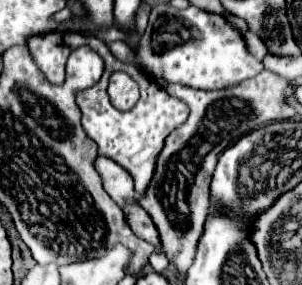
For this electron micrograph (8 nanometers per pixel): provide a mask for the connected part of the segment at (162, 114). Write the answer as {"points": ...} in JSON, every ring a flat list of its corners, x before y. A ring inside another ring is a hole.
{"points":[[85,37,81,43,91,47,95,53,99,53,99,57,105,63,103,79,97,83,97,87,85,89,79,95,79,107,81,107,81,113,83,113,83,131,87,133,89,139,93,139,97,143,99,155,105,155,105,157,113,159,115,163,119,163,133,177,135,191,143,197,143,193,147,191,147,187,149,187,149,183,153,179,157,157,159,157,159,153,161,153,161,149,165,145,165,137,177,125,181,125,187,119,189,109,177,97,167,95,167,91,161,89,161,85,157,81,149,79,139,67,135,67,133,63,119,61,103,41,99,41,95,37],[119,69,123,69,125,73,131,73,131,77,139,83,139,89,141,89,141,99,137,101,137,105,131,111,115,109,111,105,111,101,109,101,109,95,107,95,109,75,113,71,119,71]]}

